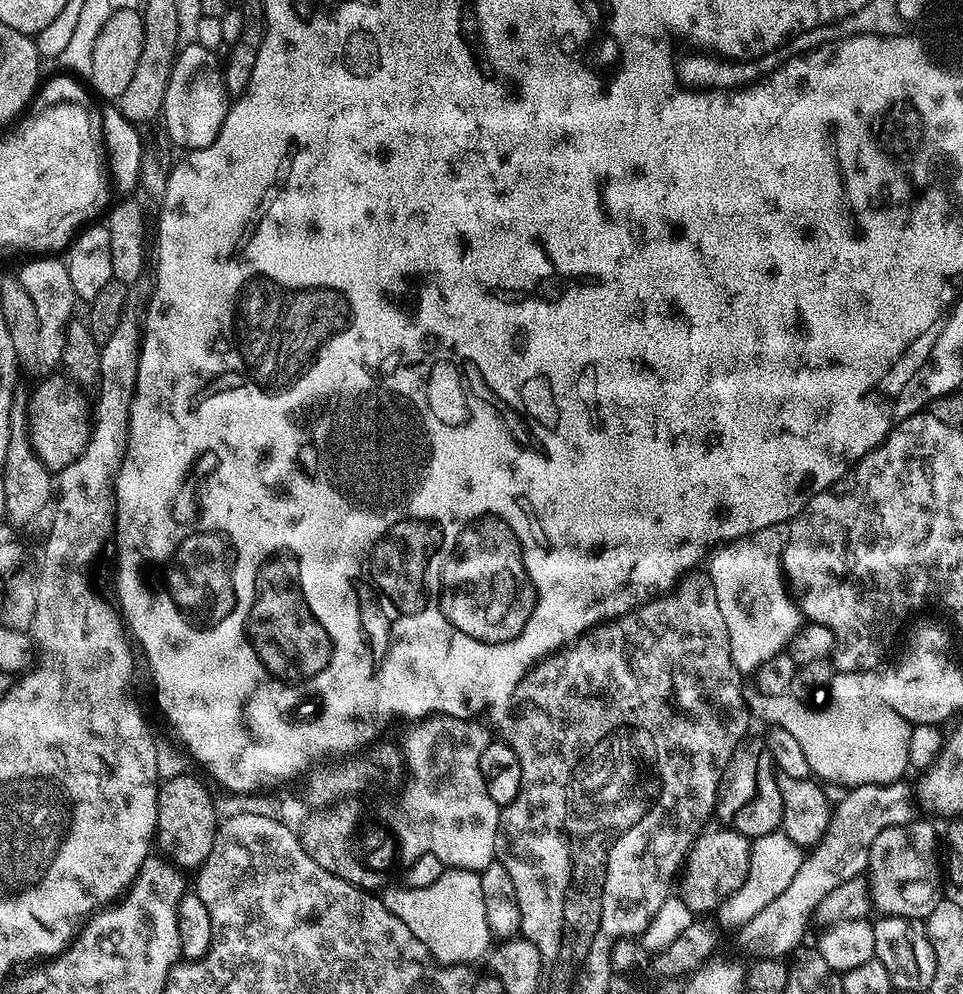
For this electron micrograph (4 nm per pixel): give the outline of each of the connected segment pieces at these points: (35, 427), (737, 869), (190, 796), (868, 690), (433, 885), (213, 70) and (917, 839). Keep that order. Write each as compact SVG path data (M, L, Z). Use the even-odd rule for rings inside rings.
M48 374L28 396L28 426L32 449L37 458L49 472L59 474L84 453L92 435L92 426L89 397L67 375L52 375L56 374Z
M727 826L721 827L719 830L721 832L711 832L711 830L701 832L692 844L692 849L689 850L682 865L682 875L678 880L678 888L680 884L678 897L693 914L715 913L728 897L733 896L740 889L742 882L746 882L746 874L750 866L750 850L752 849L749 837L738 834Z
M190 774L165 779L158 790L158 818L156 819L155 843L169 856L175 866L181 870L199 869L214 846L218 827L218 804L212 801L210 793L204 789L200 780Z
M875 671L835 673L826 694L828 700L822 708L809 708L812 707L809 703L794 698L791 693L768 696L750 684L745 687L745 704L753 719L768 721L766 723L784 728L794 735L798 746L802 747L802 752L806 756L809 771L817 779L845 788L858 785L893 784L897 783L903 777L901 775L909 769L910 736L913 725L886 702L875 686L878 683L879 675ZM792 715L796 715L798 723L804 724L801 728L792 725Z
M448 868L437 880L432 880L421 888L386 888L382 892L386 910L410 926L410 934L414 934L414 938L426 946L437 965L468 966L471 965L471 960L476 960L484 951L484 955L489 951L494 937L486 922L479 872Z
M195 42L185 43L177 51L176 61L166 86L166 98L162 113L162 125L168 136L184 150L199 150L210 146L222 130L222 122L228 113L230 93L224 84L222 60L216 52L206 50Z
M918 820L887 827L874 838L868 851L866 879L871 905L879 915L927 919L941 895L942 860L938 858L938 840L940 844L935 828Z

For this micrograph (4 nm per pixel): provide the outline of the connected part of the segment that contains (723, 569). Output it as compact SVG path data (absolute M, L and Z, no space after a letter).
M775 524L752 532L749 536L741 536L738 540L729 540L711 553L707 561L709 564L706 564L714 594L718 598L718 610L722 610L722 618L726 621L726 634L730 634L730 654L734 658L734 666L742 674L752 674L760 664L783 651L804 622L799 605L786 587L782 567L788 530L788 524Z

